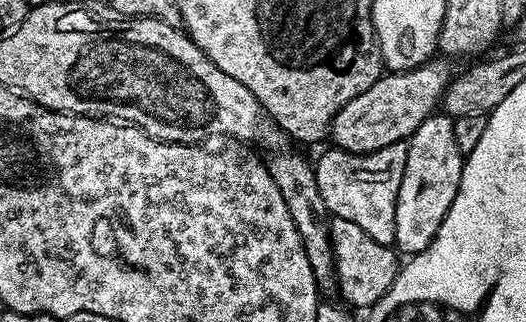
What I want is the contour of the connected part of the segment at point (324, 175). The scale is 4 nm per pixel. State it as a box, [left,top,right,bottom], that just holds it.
[314,142,408,246]

